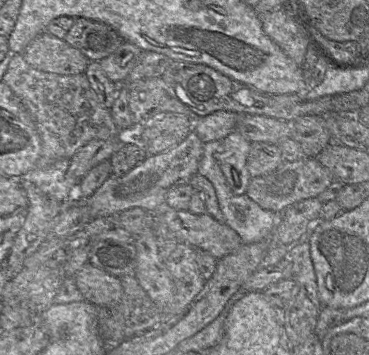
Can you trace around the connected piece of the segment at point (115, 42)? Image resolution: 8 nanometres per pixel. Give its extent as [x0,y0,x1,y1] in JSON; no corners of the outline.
[64,18,125,62]

